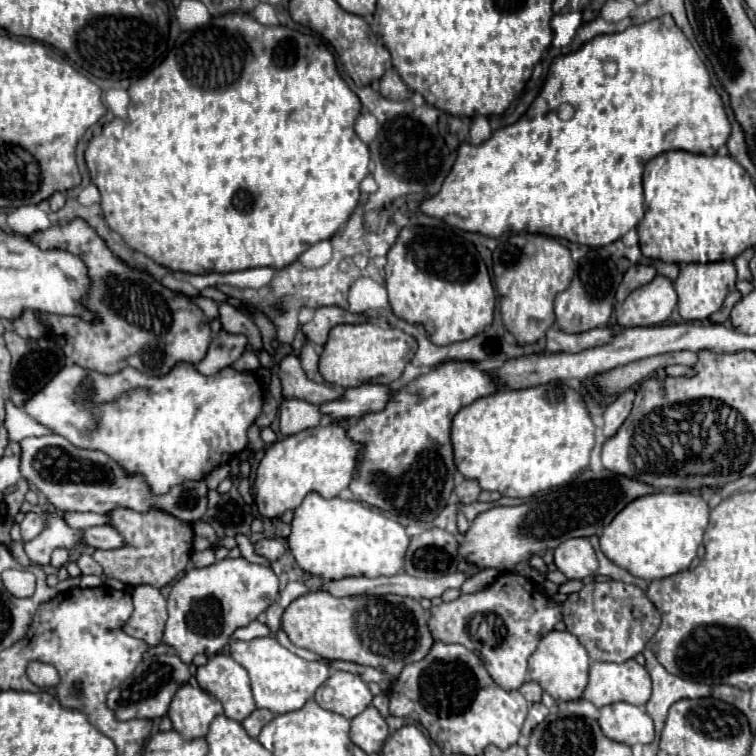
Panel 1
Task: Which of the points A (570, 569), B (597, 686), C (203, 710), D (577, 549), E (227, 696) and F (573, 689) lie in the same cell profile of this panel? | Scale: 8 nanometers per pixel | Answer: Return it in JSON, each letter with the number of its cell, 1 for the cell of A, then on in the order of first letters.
{"A":1,"B":2,"C":3,"D":1,"E":4,"F":5}

